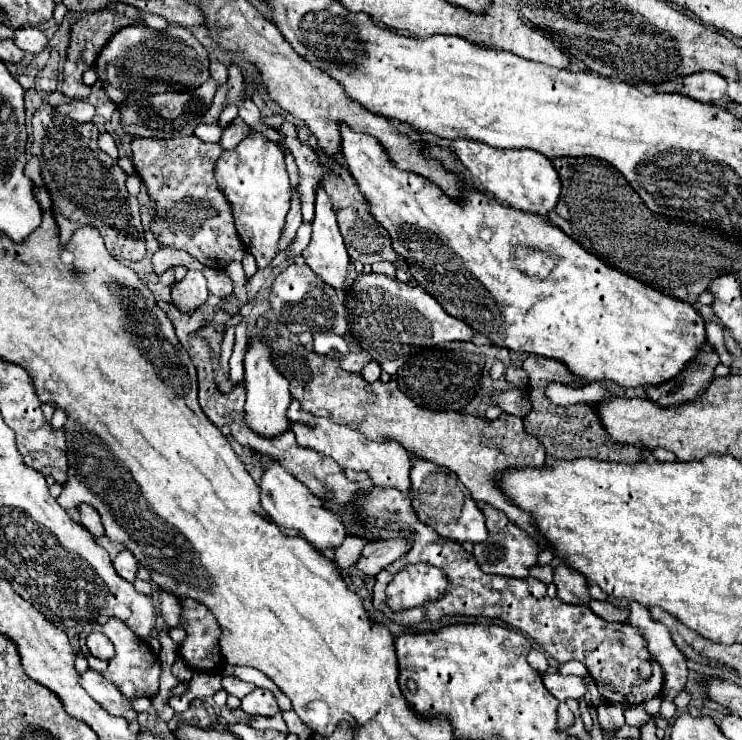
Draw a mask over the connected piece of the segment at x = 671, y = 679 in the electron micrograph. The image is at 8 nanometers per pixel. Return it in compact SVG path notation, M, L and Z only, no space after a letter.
M640 603L630 605L630 617L626 623L632 627L638 627L640 635L644 635L644 639L648 643L652 661L662 667L662 673L664 673L662 697L670 699L670 701L676 699L676 695L680 691L684 691L684 687L686 687L688 669L686 669L686 657L674 645L668 627L652 621L648 609L642 607Z

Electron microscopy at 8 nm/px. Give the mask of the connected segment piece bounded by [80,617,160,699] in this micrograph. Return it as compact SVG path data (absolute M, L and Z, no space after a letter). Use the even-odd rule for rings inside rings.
M111 617L108 623L98 625L98 623L92 623L88 625L82 633L80 633L80 649L82 653L86 655L88 659L88 665L90 669L102 673L110 683L114 683L128 699L134 699L134 697L154 697L158 693L158 677L160 677L160 659L158 655L138 638L134 632L122 621L118 621L115 617ZM92 631L102 631L116 647L116 655L108 661L102 661L102 659L96 659L90 655L88 647L86 647L86 635L92 633Z

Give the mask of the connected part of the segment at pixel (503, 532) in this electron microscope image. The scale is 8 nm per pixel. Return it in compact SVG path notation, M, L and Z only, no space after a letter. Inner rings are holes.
M478 503L480 511L486 515L488 539L484 543L474 545L474 557L484 573L490 575L508 575L508 577L528 577L528 569L536 565L538 541L532 539L526 531L516 527L502 511L494 509L488 503Z

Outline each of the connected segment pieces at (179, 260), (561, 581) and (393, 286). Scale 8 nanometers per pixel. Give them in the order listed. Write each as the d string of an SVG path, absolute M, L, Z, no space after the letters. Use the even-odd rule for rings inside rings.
M160 247L154 257L152 257L152 265L156 273L164 273L166 269L174 267L174 265L184 265L186 269L202 269L204 265L196 259L192 259L186 251L180 249L172 249L172 247Z
M564 563L554 569L554 585L558 589L558 597L564 603L574 603L574 605L590 603L586 577L582 573L576 573L576 569L572 569Z
M378 273L360 275L356 285L346 291L346 311L350 333L390 375L398 371L398 361L404 361L406 347L410 345L422 347L424 343L432 347L444 341L472 341L474 337L472 327L448 315L422 287L412 287Z

